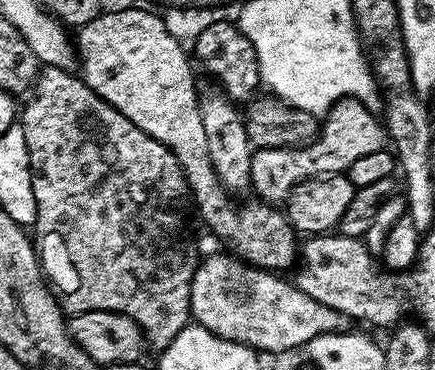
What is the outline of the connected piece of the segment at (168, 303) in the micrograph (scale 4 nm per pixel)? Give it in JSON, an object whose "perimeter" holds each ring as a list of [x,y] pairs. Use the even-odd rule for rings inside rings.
{"perimeter":[[[48,66],[45,67],[39,73],[33,87],[32,95],[34,94],[34,99],[27,104],[26,107],[21,107],[20,110],[20,125],[24,128],[24,140],[28,144],[28,156],[30,157],[30,171],[32,172],[32,192],[36,196],[36,204],[38,205],[38,221],[36,223],[36,231],[42,237],[42,243],[39,241],[37,243],[36,249],[40,255],[40,261],[42,263],[42,272],[43,275],[48,279],[49,285],[52,287],[55,298],[58,299],[58,303],[63,308],[63,311],[67,315],[73,316],[79,314],[80,312],[116,312],[117,314],[123,314],[128,316],[130,319],[135,322],[138,327],[142,330],[142,337],[144,339],[145,345],[150,346],[154,349],[154,352],[161,352],[167,350],[172,344],[172,340],[176,340],[176,336],[180,336],[180,332],[186,327],[191,325],[192,322],[192,311],[190,309],[190,293],[192,292],[192,283],[194,282],[194,273],[198,271],[198,263],[200,261],[200,253],[189,242],[188,239],[182,238],[182,218],[178,215],[178,205],[182,202],[182,197],[185,199],[188,194],[188,187],[186,185],[186,177],[182,175],[182,169],[180,164],[176,160],[176,156],[170,149],[167,148],[164,144],[160,144],[160,140],[156,140],[152,136],[148,136],[140,128],[136,128],[136,124],[132,124],[132,120],[128,120],[124,117],[119,110],[112,108],[112,104],[108,104],[105,100],[102,99],[96,92],[92,92],[92,88],[88,88],[85,82],[82,81],[81,77],[75,76],[74,78],[70,75],[71,71],[69,69],[60,67],[60,66]]]}

